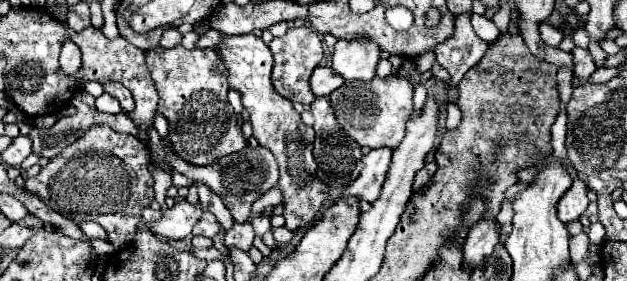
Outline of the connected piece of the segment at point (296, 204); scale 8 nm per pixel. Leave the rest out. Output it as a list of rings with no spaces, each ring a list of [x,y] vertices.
[[[248,33],[248,35],[226,35],[224,37],[224,43],[220,47],[216,47],[228,67],[228,81],[230,81],[230,87],[232,89],[238,89],[242,93],[242,103],[244,107],[250,111],[250,121],[252,121],[252,127],[254,127],[254,137],[258,139],[258,143],[262,147],[268,147],[278,165],[280,165],[280,181],[278,181],[278,187],[282,187],[282,193],[284,193],[284,219],[286,219],[286,229],[290,231],[296,231],[300,227],[304,227],[304,223],[310,223],[318,209],[322,207],[322,203],[326,201],[328,197],[328,187],[326,183],[322,183],[318,177],[314,177],[316,173],[316,161],[314,161],[314,155],[312,155],[312,143],[314,143],[314,129],[304,125],[302,119],[300,119],[300,113],[296,113],[294,105],[290,99],[278,95],[272,87],[272,81],[270,81],[270,71],[272,71],[272,53],[268,49],[268,45],[256,37],[254,33]]]

